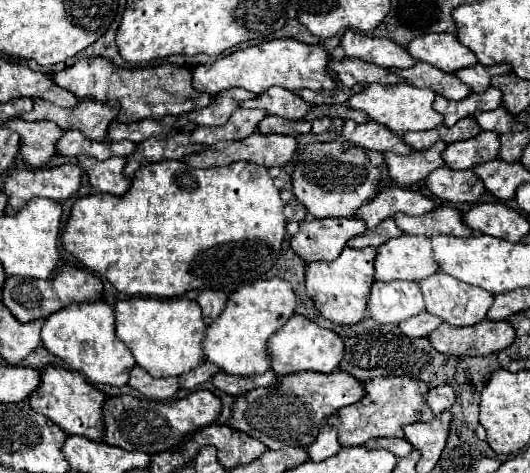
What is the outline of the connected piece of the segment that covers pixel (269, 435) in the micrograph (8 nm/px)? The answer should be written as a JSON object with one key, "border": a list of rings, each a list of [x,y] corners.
{"border":[[[335,370],[331,374],[299,372],[281,376],[273,388],[255,388],[243,396],[237,396],[233,404],[233,418],[227,424],[251,434],[271,450],[287,446],[307,448],[315,442],[319,430],[327,424],[331,414],[343,406],[359,402],[361,398],[365,398],[363,384],[343,370]]]}

